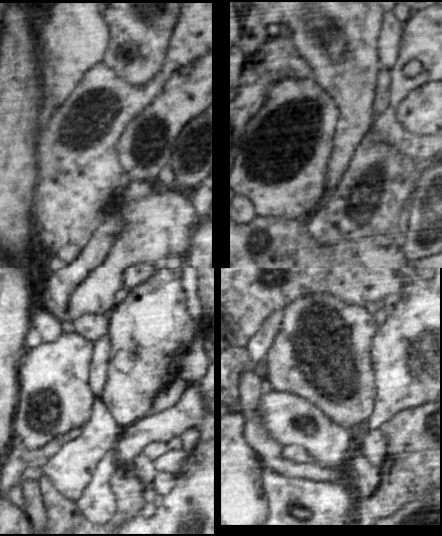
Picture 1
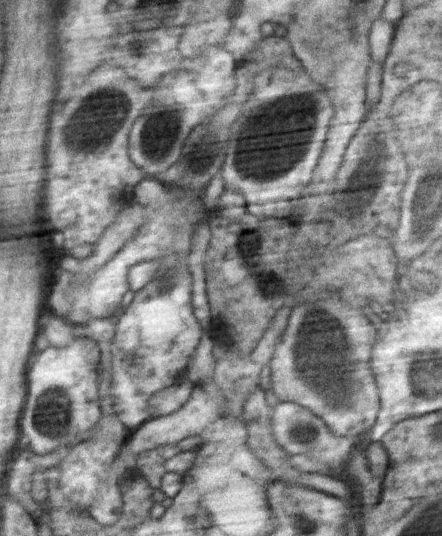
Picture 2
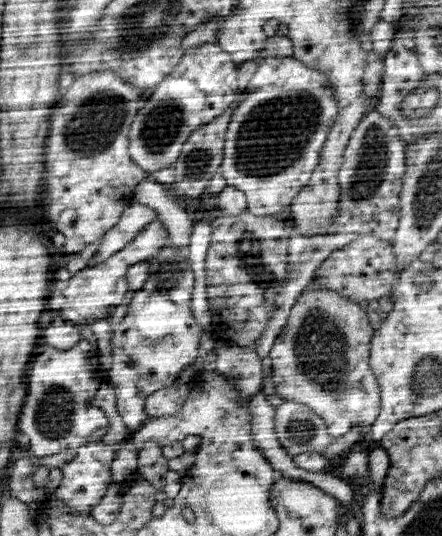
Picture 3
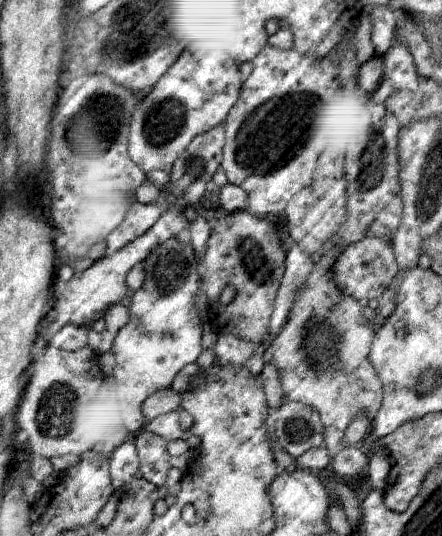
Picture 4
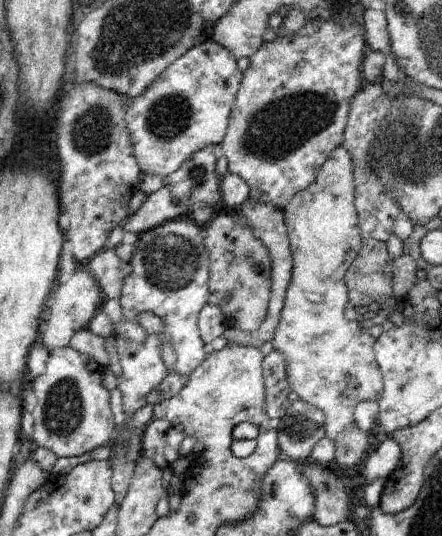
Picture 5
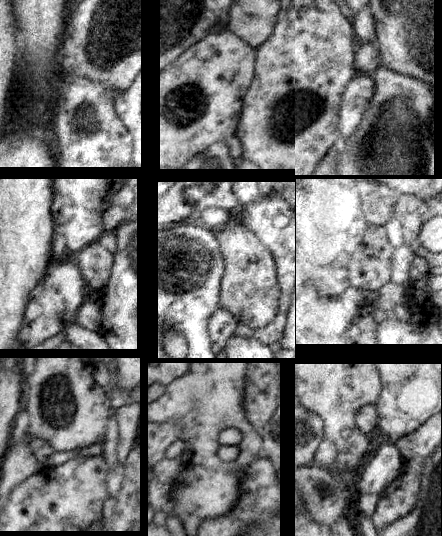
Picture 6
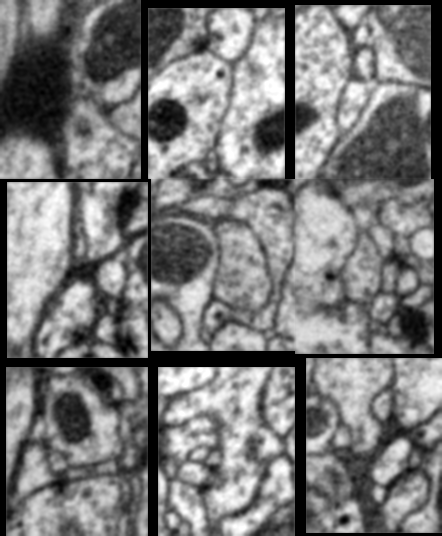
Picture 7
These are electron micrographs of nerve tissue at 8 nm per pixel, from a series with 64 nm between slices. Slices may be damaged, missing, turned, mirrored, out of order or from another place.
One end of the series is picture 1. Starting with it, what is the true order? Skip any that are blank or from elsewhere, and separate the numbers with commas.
1, 2, 3, 4, 5, 6, 7

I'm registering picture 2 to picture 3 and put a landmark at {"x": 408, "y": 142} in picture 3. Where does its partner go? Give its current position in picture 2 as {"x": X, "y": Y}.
{"x": 408, "y": 142}

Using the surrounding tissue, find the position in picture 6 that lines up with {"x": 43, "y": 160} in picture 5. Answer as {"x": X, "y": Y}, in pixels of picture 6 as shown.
{"x": 36, "y": 148}

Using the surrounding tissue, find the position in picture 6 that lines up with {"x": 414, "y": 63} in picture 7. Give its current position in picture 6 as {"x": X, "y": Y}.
{"x": 417, "y": 54}

